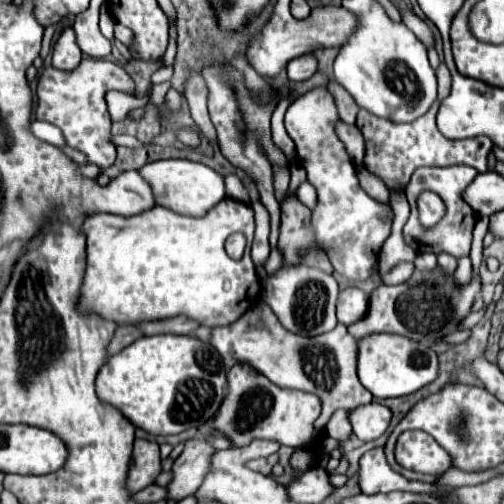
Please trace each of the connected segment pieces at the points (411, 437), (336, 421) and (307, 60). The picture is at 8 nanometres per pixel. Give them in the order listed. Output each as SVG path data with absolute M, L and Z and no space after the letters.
M408 430L396 444L396 462L408 470L442 474L452 466L450 454L426 432Z
M336 410L332 414L330 422L326 424L326 434L330 438L336 438L336 440L346 440L352 434L350 420L348 420L348 412L346 410Z
M302 54L288 64L288 78L294 82L308 80L318 70L318 60L314 54Z

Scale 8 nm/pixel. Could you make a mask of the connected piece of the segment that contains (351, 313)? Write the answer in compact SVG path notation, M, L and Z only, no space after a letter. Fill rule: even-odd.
M346 288L338 296L338 322L344 326L350 326L364 318L368 310L368 296L358 288Z

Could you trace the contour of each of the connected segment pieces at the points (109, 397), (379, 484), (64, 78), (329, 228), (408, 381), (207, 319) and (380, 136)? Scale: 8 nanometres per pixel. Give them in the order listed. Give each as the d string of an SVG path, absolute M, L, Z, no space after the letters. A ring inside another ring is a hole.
M142 336L122 352L108 358L96 378L96 392L102 402L120 408L120 412L134 422L134 426L150 434L180 434L188 428L204 426L220 408L226 388L226 366L208 342L192 336Z
M372 448L360 458L358 484L364 494L388 494L388 492L414 492L414 494L430 494L438 500L450 500L454 488L452 486L434 486L426 482L406 480L402 474L394 472L388 462L384 448Z
M84 56L82 62L74 70L58 70L54 66L46 66L38 78L38 106L36 120L46 120L58 126L64 134L66 146L80 150L86 154L86 164L96 164L98 168L110 168L116 160L116 147L110 144L110 114L106 108L106 92L122 90L132 94L134 82L124 72L122 66Z
M320 88L310 90L288 106L284 126L296 144L296 156L308 174L308 182L318 192L318 204L312 210L310 222L316 246L328 254L336 274L352 282L364 282L374 276L382 244L390 236L394 212L390 204L374 200L360 188L356 168L334 132L336 120L338 112L334 98L326 88Z
M378 334L372 338L360 340L358 348L360 348L358 378L372 392L374 398L408 396L438 378L438 356L426 344L412 342L412 340L400 338L396 334L394 336Z
M224 198L218 206L214 206L206 216L202 218L194 218L194 216L184 216L184 214L178 214L170 208L164 208L164 206L154 206L142 214L136 214L136 216L114 216L114 214L92 214L84 220L82 224L82 230L86 232L86 252L88 252L88 266L86 266L86 274L84 274L84 284L82 284L82 302L80 302L80 308L84 312L96 312L100 314L102 318L108 318L116 324L136 324L136 322L144 322L144 320L162 320L162 318L172 318L172 316L186 316L186 318L192 318L196 320L198 324L202 326L228 326L232 324L244 310L246 310L246 302L244 300L256 300L260 296L260 282L258 282L258 276L256 276L256 268L250 260L250 244L252 244L252 236L254 236L254 210L244 204L244 202L238 202L238 200L232 200L232 198ZM234 232L242 232L248 240L246 244L246 250L244 250L244 256L242 260L232 260L226 250L224 250L224 242L230 234Z
M444 62L436 68L436 76L438 76L438 98L430 106L430 110L426 114L422 114L420 118L416 118L414 122L398 124L398 122L386 120L386 118L378 118L364 108L360 108L360 112L358 112L356 126L362 130L364 140L366 140L364 164L370 172L380 176L388 184L388 188L406 186L412 172L420 166L466 164L466 166L476 168L478 172L488 170L488 154L492 152L492 146L494 146L488 136L476 136L476 138L466 138L466 140L450 140L436 128L438 106L448 96L448 90L450 90L450 72L448 72Z

